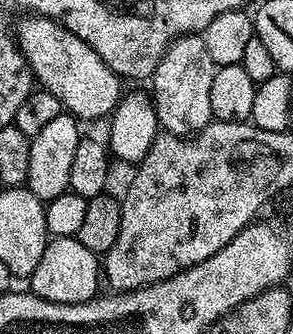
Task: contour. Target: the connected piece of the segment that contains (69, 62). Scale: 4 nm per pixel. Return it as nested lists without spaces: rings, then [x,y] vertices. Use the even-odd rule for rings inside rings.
[[[26,16],[16,30],[16,45],[26,57],[30,72],[34,75],[41,89],[52,92],[56,100],[60,100],[63,111],[69,112],[79,120],[85,118],[105,119],[114,112],[118,99],[124,93],[123,83],[118,75],[96,56],[80,36],[76,36],[68,28],[64,28],[53,18]]]

